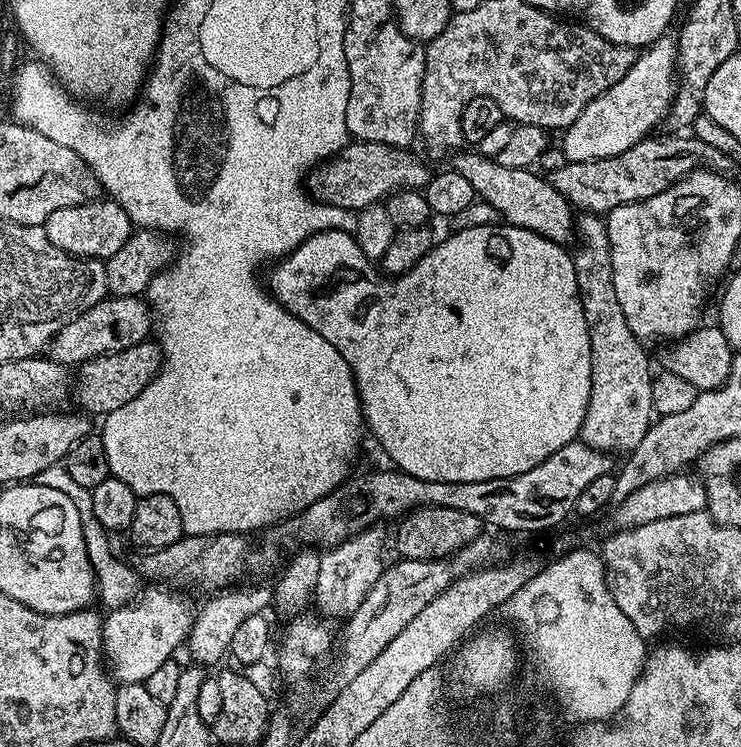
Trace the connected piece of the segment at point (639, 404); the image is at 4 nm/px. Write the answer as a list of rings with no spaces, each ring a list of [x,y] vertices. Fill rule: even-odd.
[[[584,214],[577,219],[576,235],[578,243],[574,248],[574,278],[578,282],[578,294],[582,310],[586,314],[586,326],[590,330],[590,362],[592,363],[592,385],[590,402],[586,406],[586,418],[582,418],[579,439],[594,450],[609,454],[627,454],[646,438],[646,430],[652,425],[652,378],[654,367],[644,353],[645,345],[633,334],[626,324],[626,314],[618,303],[618,294],[614,294],[614,270],[610,262],[610,238],[605,217],[600,214]]]

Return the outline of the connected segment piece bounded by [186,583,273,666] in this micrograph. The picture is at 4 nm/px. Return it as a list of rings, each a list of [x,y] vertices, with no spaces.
[[[248,584],[229,586],[215,594],[209,595],[204,605],[199,605],[192,621],[192,629],[186,641],[186,649],[192,655],[191,663],[196,666],[216,664],[223,656],[227,657],[232,651],[234,633],[238,626],[246,622],[246,618],[259,616],[265,611],[264,607],[273,603],[273,589],[267,584]]]

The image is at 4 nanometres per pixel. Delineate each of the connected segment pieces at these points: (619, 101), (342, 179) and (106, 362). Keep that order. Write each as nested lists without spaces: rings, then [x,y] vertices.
[[[671,35],[659,36],[652,44],[637,55],[634,66],[610,86],[574,122],[563,129],[562,147],[570,164],[590,162],[598,158],[610,158],[630,150],[638,141],[645,139],[659,124],[665,123],[668,111],[676,97],[678,65],[676,63],[676,43]]]
[[[349,142],[340,151],[321,160],[306,177],[306,191],[313,200],[341,210],[359,210],[379,204],[397,190],[423,190],[430,169],[412,150],[391,148],[376,142]]]
[[[151,339],[143,340],[138,346],[130,346],[121,352],[111,352],[108,356],[99,356],[79,365],[74,376],[74,400],[81,404],[85,413],[103,418],[126,406],[126,402],[134,402],[146,386],[150,386],[153,378],[160,373],[162,357],[159,343]]]

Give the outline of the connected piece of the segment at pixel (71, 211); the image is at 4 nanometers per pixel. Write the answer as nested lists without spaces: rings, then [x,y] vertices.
[[[97,198],[82,206],[62,206],[62,210],[54,210],[54,214],[46,218],[42,227],[46,238],[50,238],[58,250],[69,252],[72,256],[102,261],[118,254],[134,231],[132,219],[126,210],[122,210],[120,203],[111,198]]]

